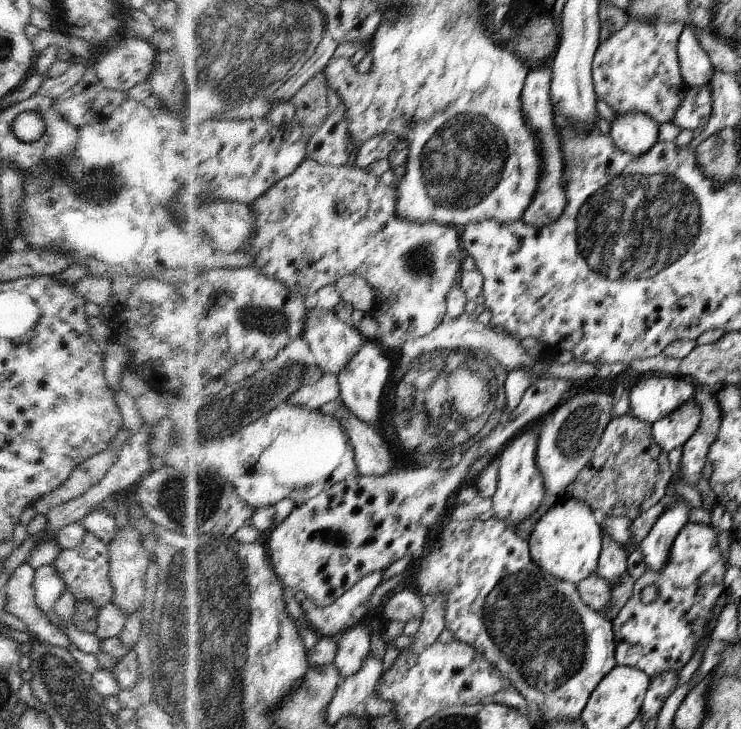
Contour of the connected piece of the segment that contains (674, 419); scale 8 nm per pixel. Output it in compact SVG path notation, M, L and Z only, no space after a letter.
M694 397L690 398L690 401L674 410L674 413L652 425L654 442L666 452L684 446L698 429L700 420L700 406L696 404Z

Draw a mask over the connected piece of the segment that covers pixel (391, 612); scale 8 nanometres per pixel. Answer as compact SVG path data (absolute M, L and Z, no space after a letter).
M405 585L389 596L380 614L392 622L399 621L408 625L408 622L416 618L423 620L426 610L428 608L426 608L423 596L416 594L412 588Z

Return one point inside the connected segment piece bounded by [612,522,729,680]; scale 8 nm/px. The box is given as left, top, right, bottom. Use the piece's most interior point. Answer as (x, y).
(663, 635)

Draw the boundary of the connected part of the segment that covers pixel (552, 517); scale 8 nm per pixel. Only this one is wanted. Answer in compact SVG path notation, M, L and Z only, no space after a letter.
M557 497L554 506L546 510L546 514L538 520L528 536L533 562L555 578L574 582L574 585L578 585L597 571L603 541L604 534L597 514L588 504L576 498L565 497Z

